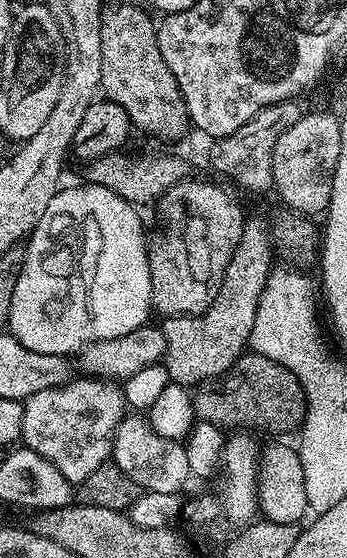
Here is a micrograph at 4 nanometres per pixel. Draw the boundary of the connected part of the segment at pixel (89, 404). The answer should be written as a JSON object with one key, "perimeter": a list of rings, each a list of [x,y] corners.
{"perimeter":[[[79,377],[79,382],[67,386],[51,384],[47,390],[36,390],[30,399],[22,402],[22,437],[25,449],[35,450],[44,460],[48,460],[65,476],[71,484],[83,482],[96,468],[100,468],[111,457],[114,436],[127,409],[123,391],[113,381],[101,377]]]}

